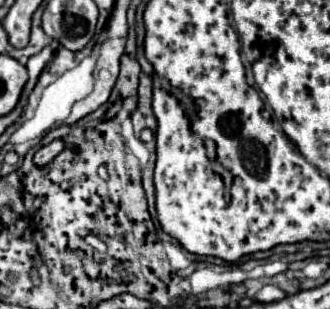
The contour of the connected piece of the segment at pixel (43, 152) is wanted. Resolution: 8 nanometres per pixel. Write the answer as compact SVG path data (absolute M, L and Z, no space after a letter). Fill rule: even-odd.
M58 140L42 146L42 148L34 154L34 164L36 164L38 168L44 168L56 154L60 154L60 150L62 150L62 142L58 142Z

